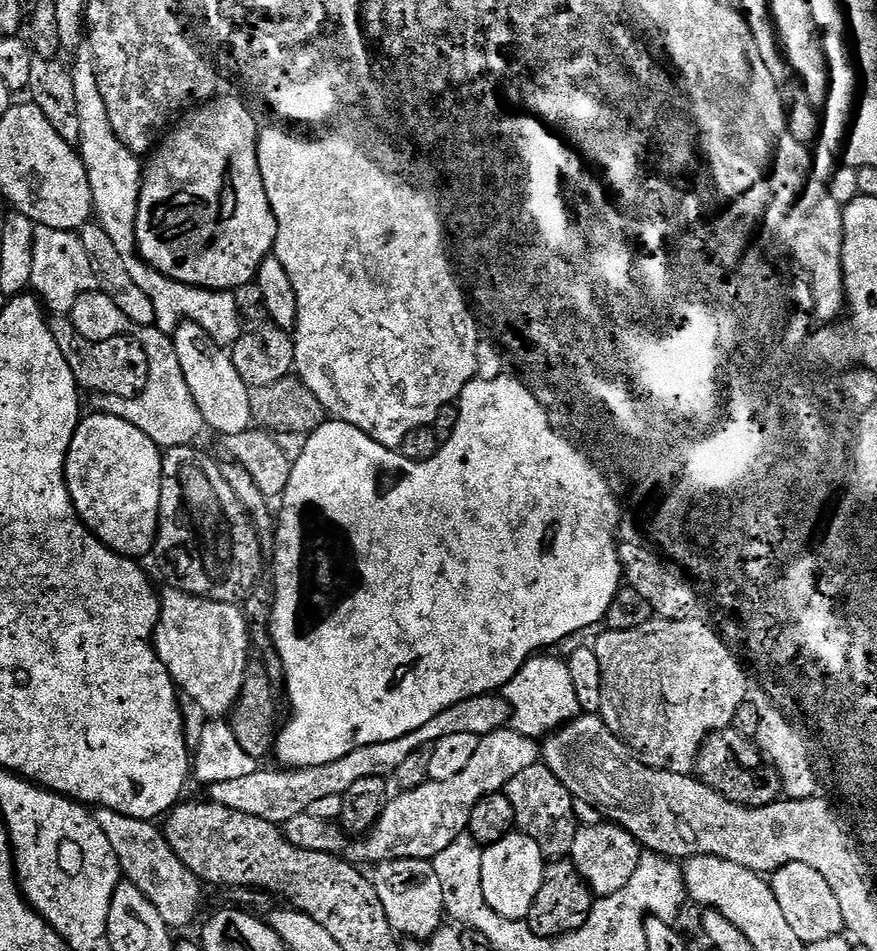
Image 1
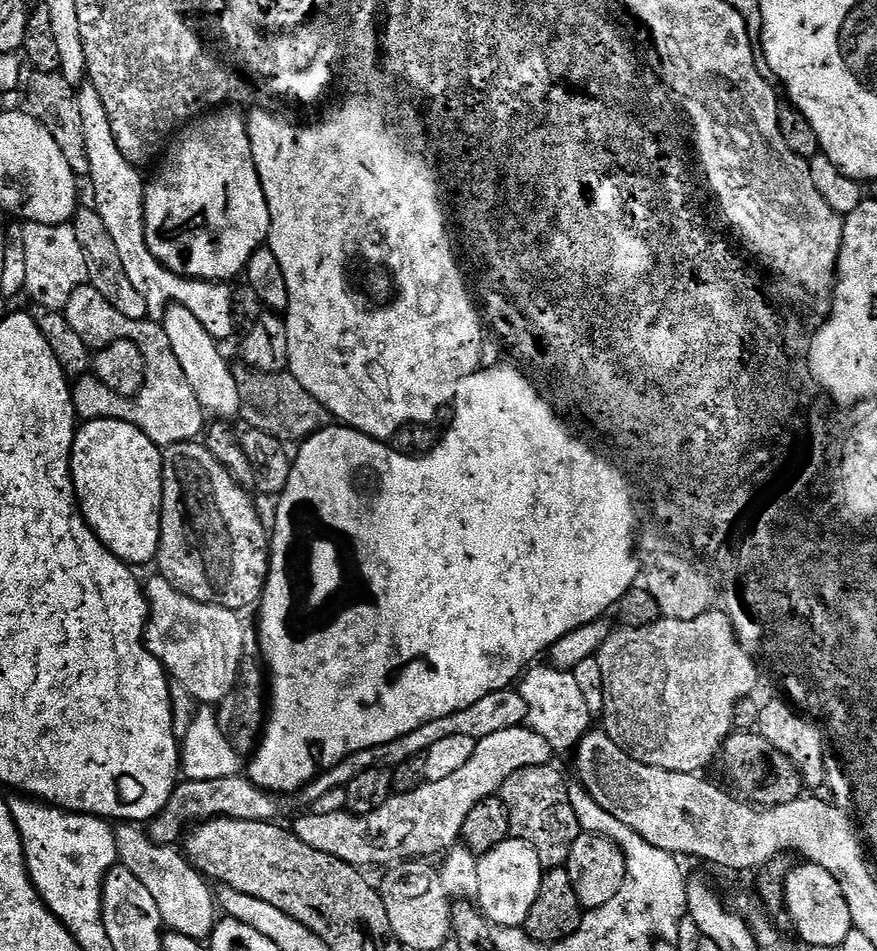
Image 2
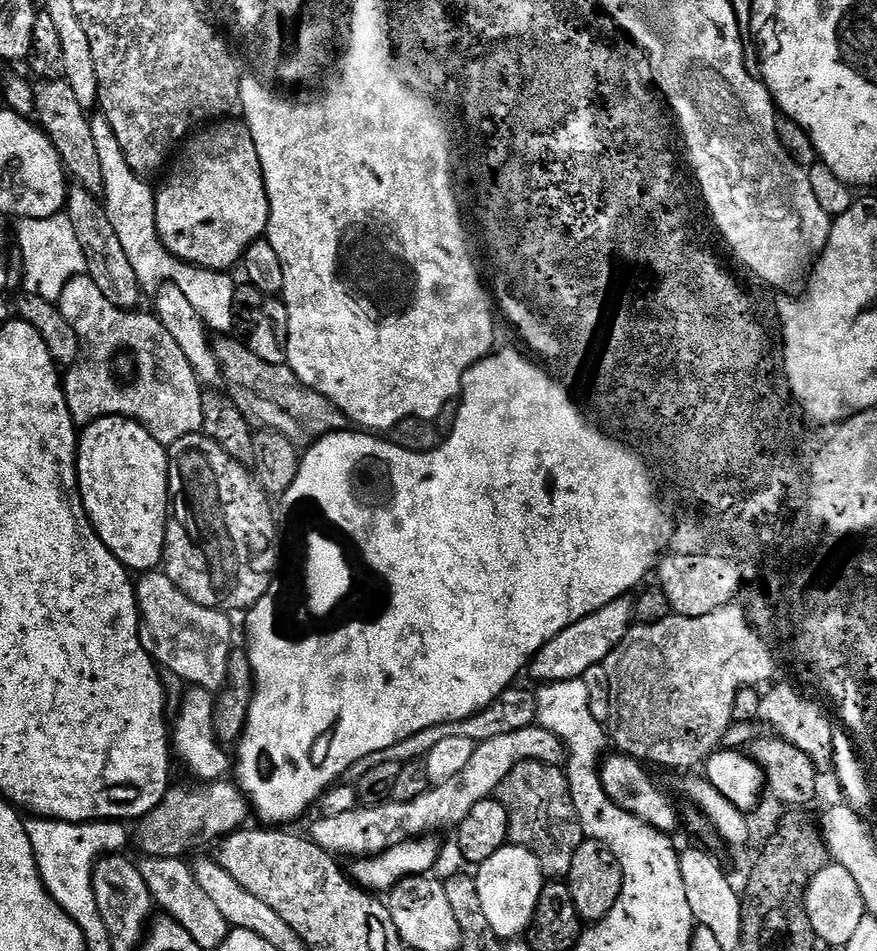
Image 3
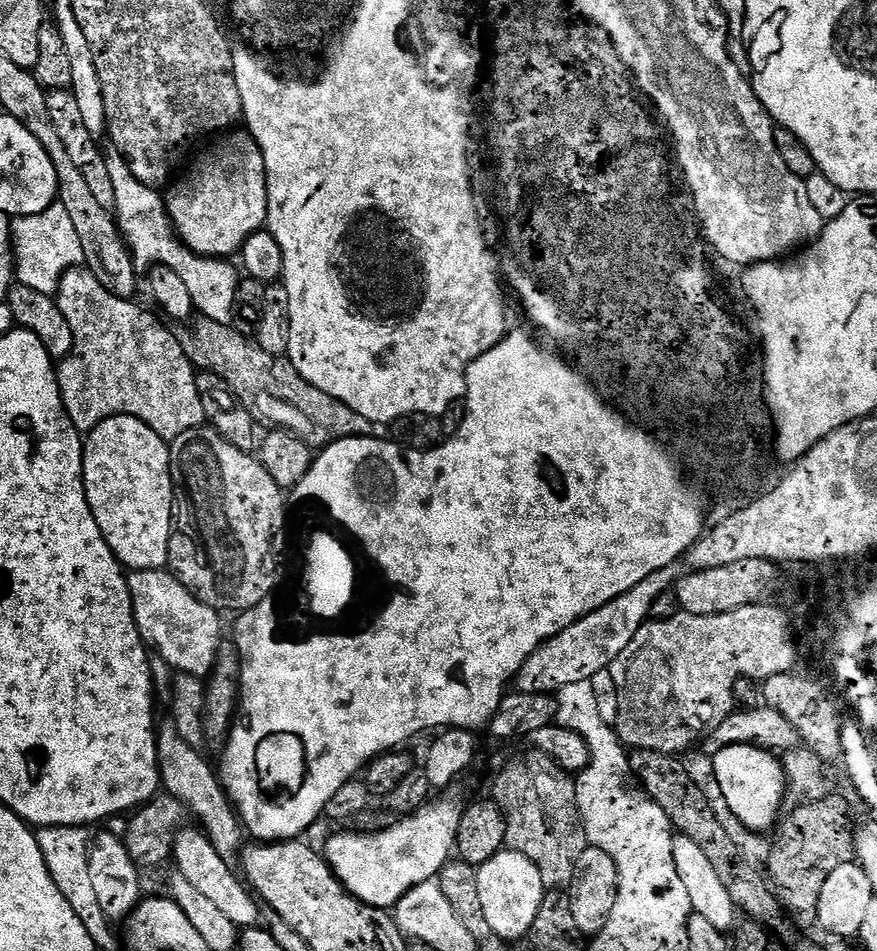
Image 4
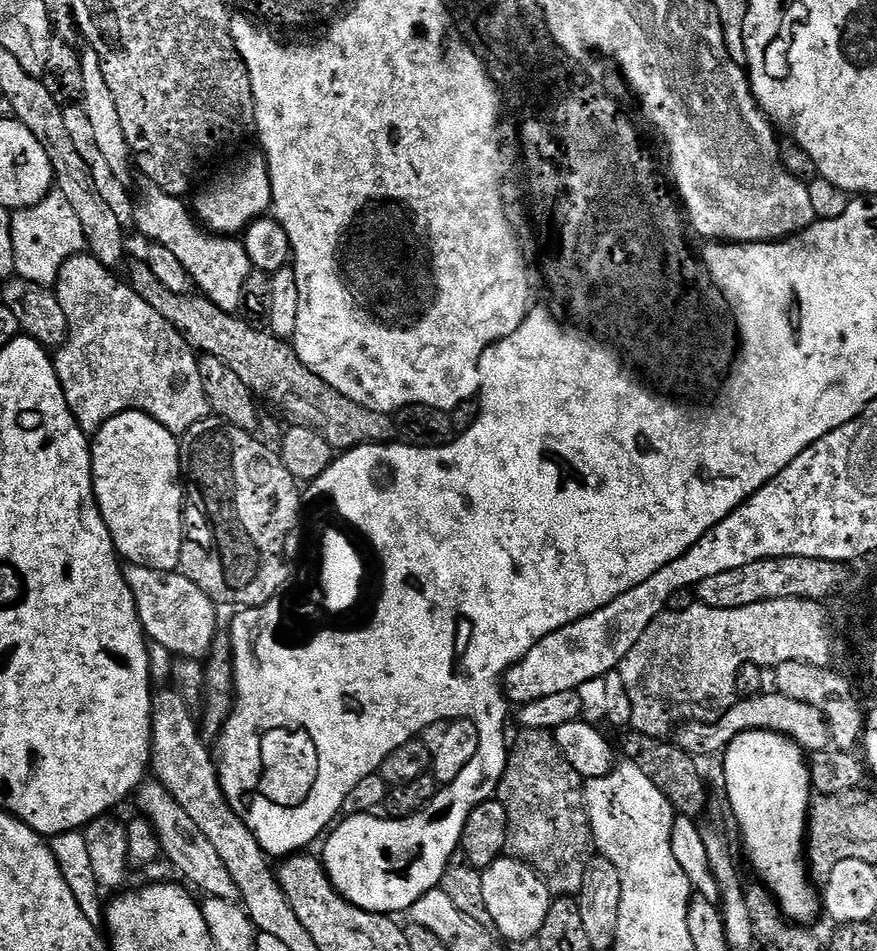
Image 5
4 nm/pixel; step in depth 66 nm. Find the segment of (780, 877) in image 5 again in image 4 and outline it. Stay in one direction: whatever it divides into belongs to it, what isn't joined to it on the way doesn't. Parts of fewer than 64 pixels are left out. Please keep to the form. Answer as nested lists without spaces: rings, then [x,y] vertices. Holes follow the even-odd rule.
[[[739,744],[726,746],[722,751],[711,757],[712,772],[716,775],[716,784],[724,795],[724,804],[745,824],[756,832],[764,832],[768,827],[777,823],[781,815],[780,807],[786,801],[786,785],[784,782],[784,765],[769,749],[758,748],[755,744]]]

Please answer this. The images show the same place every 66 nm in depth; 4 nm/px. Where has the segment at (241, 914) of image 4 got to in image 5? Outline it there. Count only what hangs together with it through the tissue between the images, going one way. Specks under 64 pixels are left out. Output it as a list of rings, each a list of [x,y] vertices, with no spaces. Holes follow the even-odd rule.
[[[145,779],[134,793],[135,800],[136,808],[140,811],[137,813],[143,819],[149,820],[152,829],[156,831],[163,859],[165,861],[168,859],[189,880],[187,883],[197,893],[205,892],[203,895],[208,898],[222,898],[231,901],[237,899],[238,893],[234,886],[234,878],[230,878],[230,872],[223,865],[222,858],[218,858],[214,846],[210,846],[210,842],[204,837],[202,830],[198,830],[198,826],[194,826],[191,818],[186,818],[186,810],[182,810],[182,806],[178,806],[178,802],[174,802],[172,795],[160,785],[159,780]]]

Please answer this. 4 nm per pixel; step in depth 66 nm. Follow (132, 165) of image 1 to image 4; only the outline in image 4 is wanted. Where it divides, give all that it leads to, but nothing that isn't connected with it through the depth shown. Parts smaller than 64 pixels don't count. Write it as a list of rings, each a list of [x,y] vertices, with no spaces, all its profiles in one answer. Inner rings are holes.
[[[115,150],[109,151],[106,159],[108,169],[110,170],[110,182],[114,182],[114,200],[116,202],[114,215],[117,224],[120,226],[120,232],[124,236],[125,242],[128,243],[128,251],[132,253],[132,259],[140,266],[161,264],[170,270],[174,270],[174,274],[178,274],[178,278],[182,278],[182,282],[186,282],[186,286],[190,290],[192,307],[203,319],[222,322],[223,324],[232,324],[234,320],[232,315],[238,312],[236,291],[242,279],[238,268],[238,273],[236,273],[235,266],[227,259],[214,256],[200,256],[197,252],[190,251],[182,243],[179,236],[176,235],[175,228],[172,227],[172,219],[168,216],[168,206],[165,197],[157,189],[138,182],[138,178],[134,178],[134,174],[130,170],[128,161],[119,152]]]

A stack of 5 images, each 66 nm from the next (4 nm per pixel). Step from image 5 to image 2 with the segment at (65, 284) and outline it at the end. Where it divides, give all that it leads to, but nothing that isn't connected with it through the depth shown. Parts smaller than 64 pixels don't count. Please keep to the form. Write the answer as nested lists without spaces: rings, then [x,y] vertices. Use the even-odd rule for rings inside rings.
[[[91,283],[82,285],[74,290],[74,294],[70,294],[66,315],[70,326],[74,326],[74,334],[78,334],[78,338],[82,338],[89,349],[103,350],[116,340],[129,340],[139,346],[146,358],[146,378],[137,396],[123,396],[110,390],[95,375],[81,375],[72,384],[72,401],[81,421],[121,420],[133,424],[161,450],[195,441],[205,431],[204,407],[198,398],[194,398],[190,382],[186,382],[186,373],[170,347],[170,338],[166,338],[163,323],[150,319],[135,320],[126,318],[126,314],[118,314],[118,310],[114,310],[114,306],[110,306],[110,302],[106,302],[106,298],[102,298],[102,294],[98,294]]]

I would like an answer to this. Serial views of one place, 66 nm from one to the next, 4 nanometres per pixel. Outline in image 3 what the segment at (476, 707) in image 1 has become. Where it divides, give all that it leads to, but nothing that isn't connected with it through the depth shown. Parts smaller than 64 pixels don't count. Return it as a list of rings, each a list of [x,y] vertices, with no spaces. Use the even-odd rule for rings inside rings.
[[[520,687],[507,688],[505,692],[498,694],[498,698],[494,698],[494,702],[490,702],[490,706],[486,706],[481,712],[470,718],[459,720],[453,724],[430,726],[426,730],[390,746],[384,752],[375,752],[358,762],[354,762],[354,766],[350,766],[347,779],[352,782],[360,780],[362,774],[366,774],[366,770],[374,770],[374,766],[378,766],[384,760],[399,765],[408,764],[411,760],[420,760],[427,756],[430,750],[434,750],[434,745],[437,742],[443,742],[445,738],[470,738],[479,742],[490,738],[498,738],[502,734],[514,734],[514,730],[526,730],[533,727],[536,724],[536,694],[535,691],[529,690],[527,692],[526,689]],[[231,779],[204,782],[198,787],[201,788],[169,787],[162,802],[158,802],[150,814],[140,817],[135,825],[136,832],[134,828],[134,844],[141,848],[144,856],[178,860],[187,857],[187,852],[195,844],[219,841],[249,823],[248,798]]]

